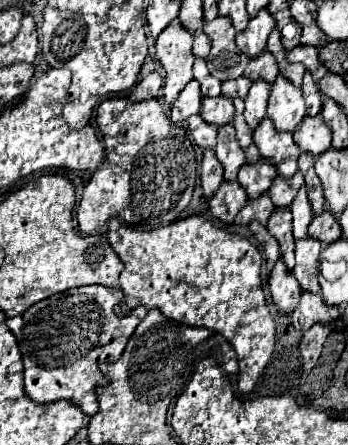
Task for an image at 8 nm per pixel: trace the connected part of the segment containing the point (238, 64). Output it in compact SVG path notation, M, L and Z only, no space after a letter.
M216 17L214 21L206 23L204 29L212 41L212 51L206 61L208 71L220 81L242 77L250 59L244 53L238 53L238 47L234 41L236 29L230 25L230 19Z

